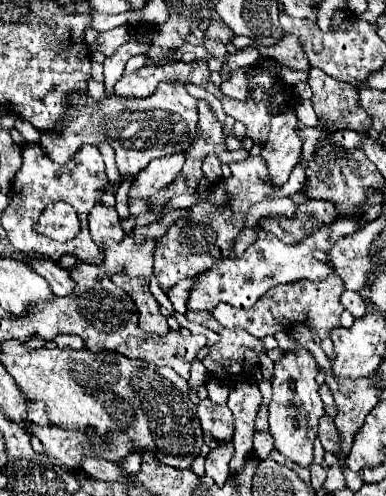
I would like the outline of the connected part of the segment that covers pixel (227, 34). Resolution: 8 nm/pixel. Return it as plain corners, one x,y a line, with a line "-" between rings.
213,22
207,32
205,32
205,38
211,38
211,40
221,40
223,44
227,44
231,38
233,38
233,32
223,24
223,22

